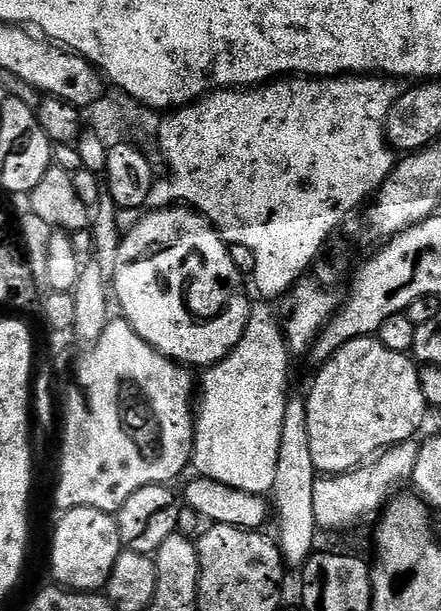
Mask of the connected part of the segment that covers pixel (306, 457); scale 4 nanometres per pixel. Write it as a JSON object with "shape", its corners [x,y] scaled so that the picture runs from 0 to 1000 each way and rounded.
{"shape":[[[660,648],[649,658],[644,699],[635,705],[635,745],[626,751],[626,784],[610,812],[617,833],[630,838],[630,879],[626,890],[639,900],[639,915],[667,935],[683,933],[705,905],[714,903],[712,877],[726,872],[712,840],[712,800],[726,779],[707,758],[707,730],[698,727],[698,673],[692,648]]]}

